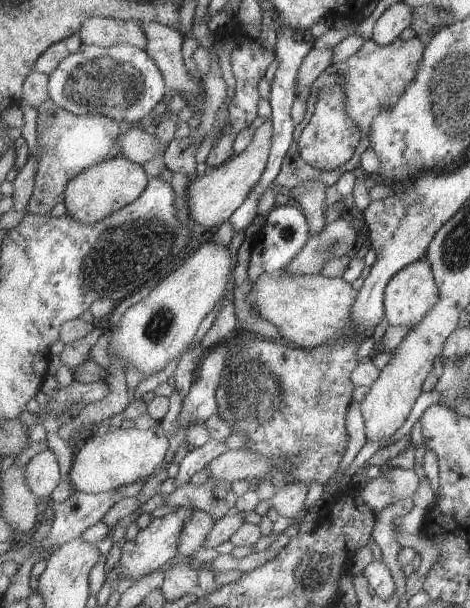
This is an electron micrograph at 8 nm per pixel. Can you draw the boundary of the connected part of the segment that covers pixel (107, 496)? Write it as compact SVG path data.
M138 481L138 483L134 485L125 485L123 488L116 489L115 492L89 494L76 490L71 493L68 499L61 503L50 502L49 506L54 513L53 524L51 525L49 534L38 544L38 547L36 547L36 551L40 551L40 549L46 549L46 551L48 551L48 549L52 549L54 545L61 546L73 539L80 538L80 535L87 529L90 529L90 527L96 525L98 522L102 522L108 511L120 500L140 495L140 491L142 491L142 487L144 487L144 483L146 482L147 481Z

